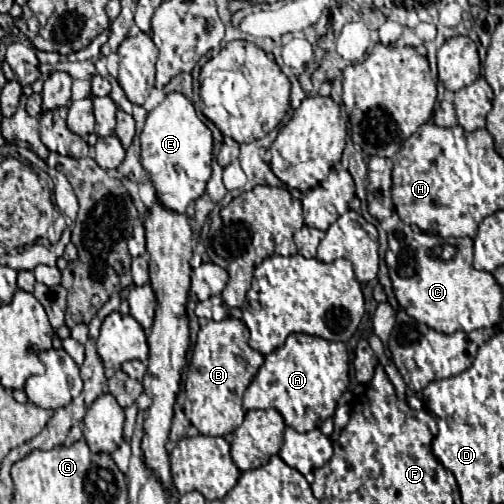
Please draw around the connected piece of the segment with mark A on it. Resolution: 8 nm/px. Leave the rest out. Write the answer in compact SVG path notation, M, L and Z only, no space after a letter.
M291 334L281 348L265 356L265 364L243 396L245 410L275 408L287 426L309 432L335 414L337 402L349 386L349 356L343 342L329 342L319 336Z

